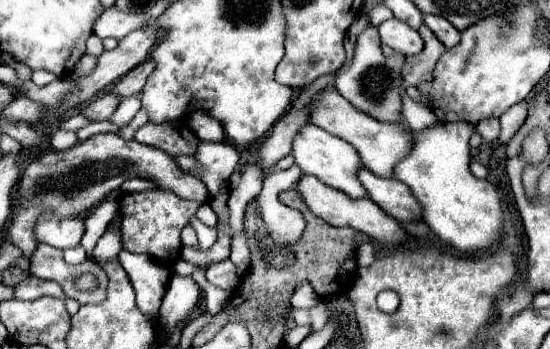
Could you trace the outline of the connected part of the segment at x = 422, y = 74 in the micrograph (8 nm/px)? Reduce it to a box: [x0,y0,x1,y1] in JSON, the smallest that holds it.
[403,24,445,88]

